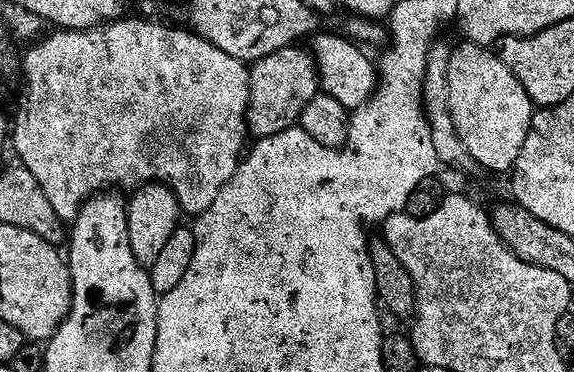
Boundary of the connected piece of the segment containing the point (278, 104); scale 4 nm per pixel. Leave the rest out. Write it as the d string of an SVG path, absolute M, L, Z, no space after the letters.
M293 45L286 49L278 49L278 53L270 53L270 57L262 57L257 63L251 64L250 70L250 105L248 106L248 134L253 140L259 141L266 137L274 137L286 129L297 126L306 109L316 95L321 94L320 74L316 68L316 59L311 50L303 46Z

